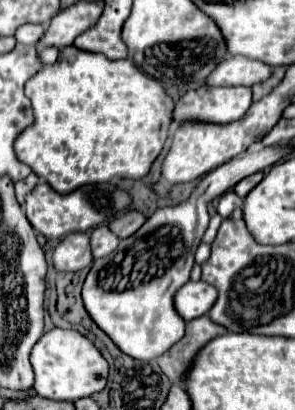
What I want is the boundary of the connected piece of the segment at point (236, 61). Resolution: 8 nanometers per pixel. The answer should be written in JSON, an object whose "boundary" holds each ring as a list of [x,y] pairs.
{"boundary":[[[229,56],[217,66],[215,74],[207,78],[211,86],[253,86],[271,78],[273,66],[263,64],[259,60],[243,58],[243,56]]]}

